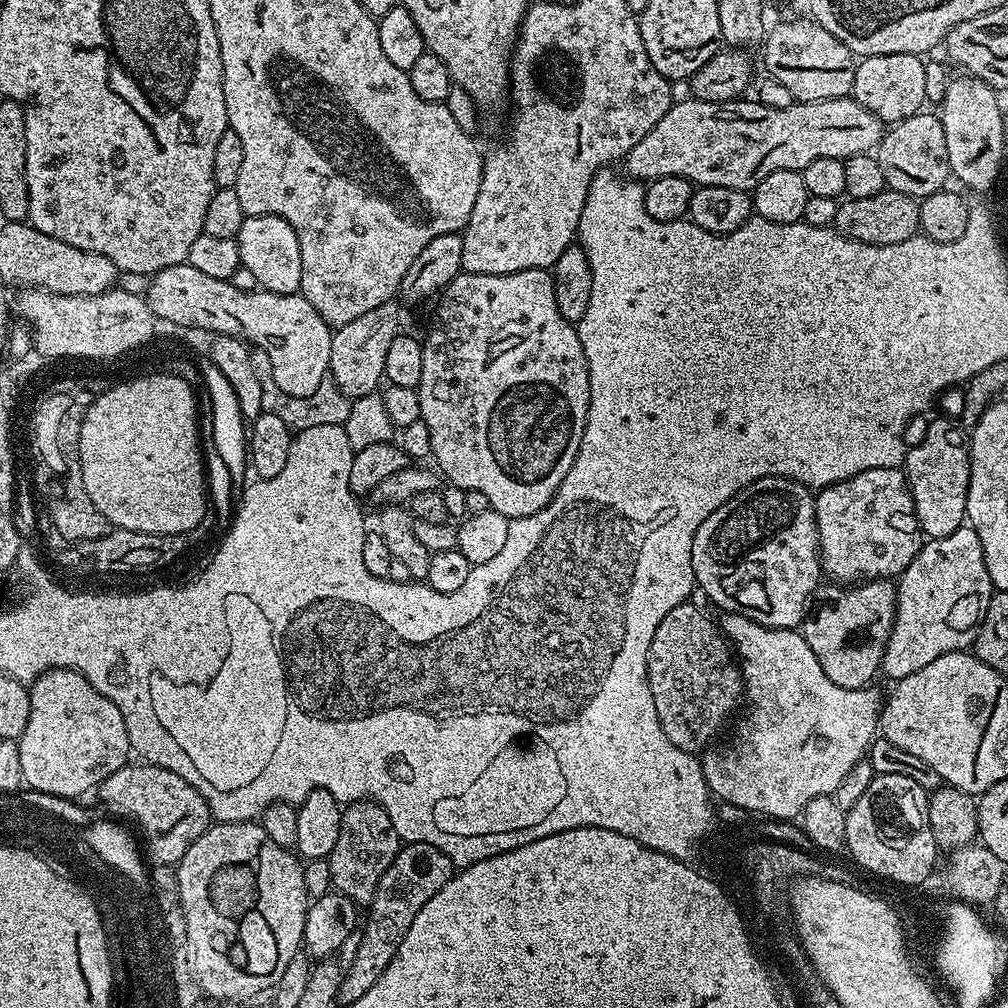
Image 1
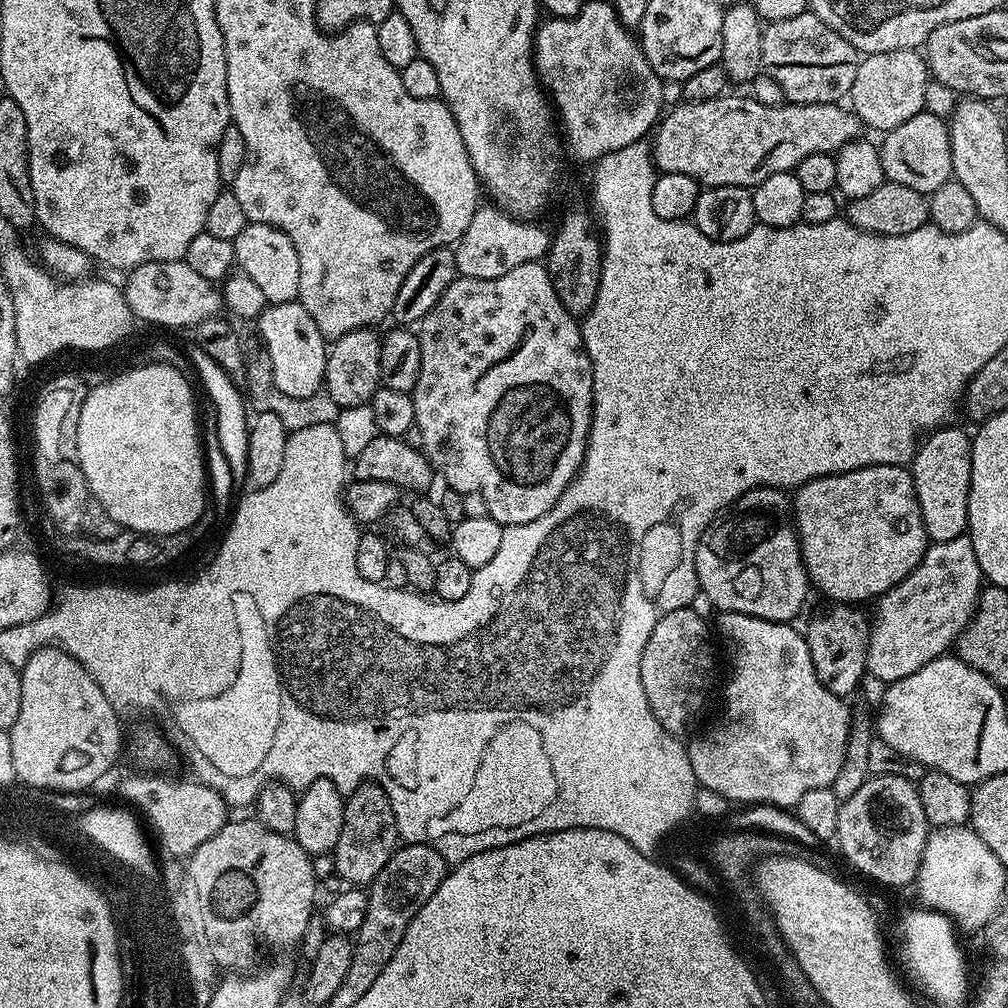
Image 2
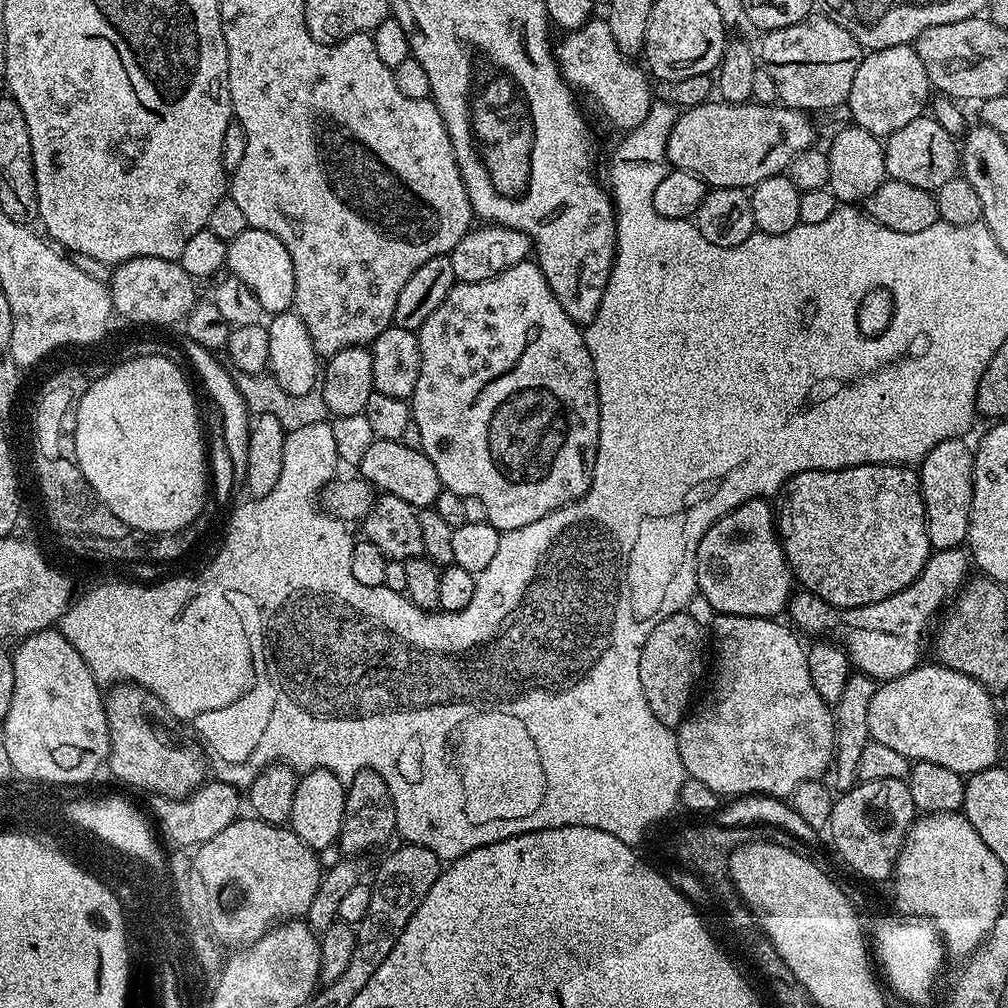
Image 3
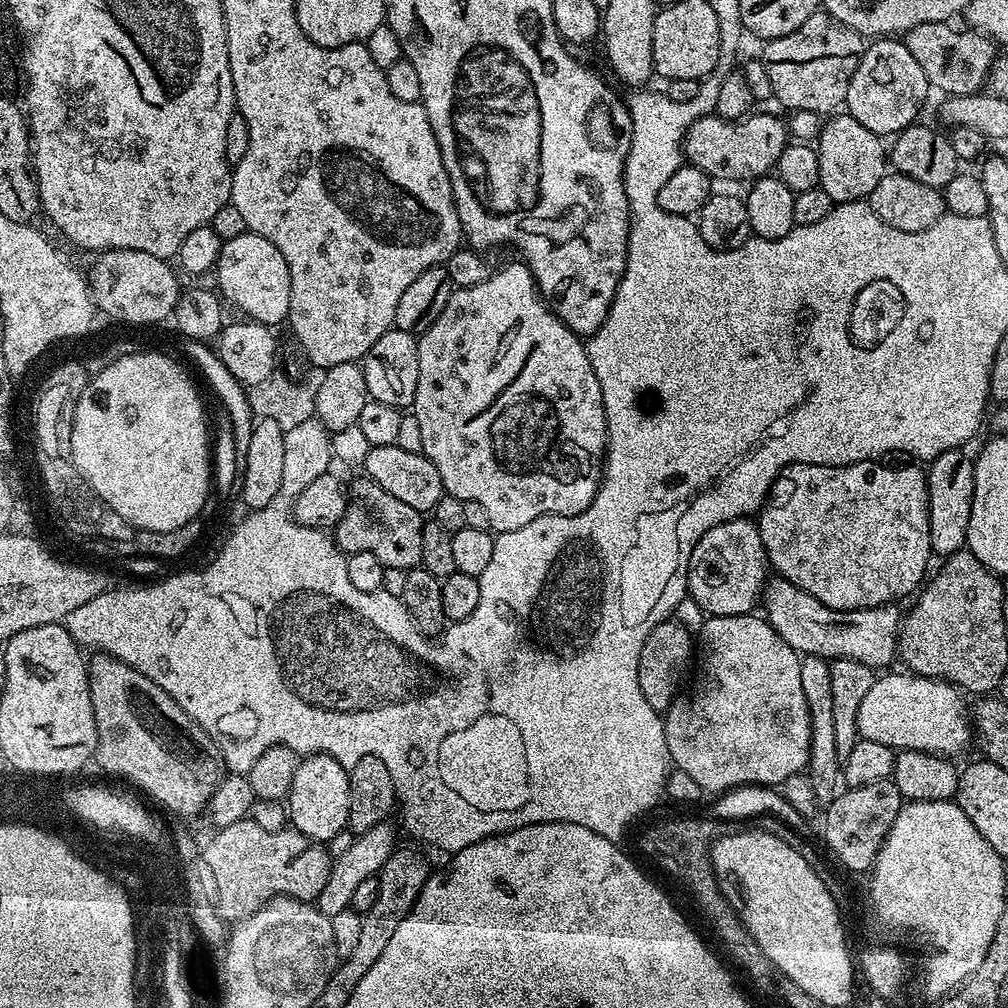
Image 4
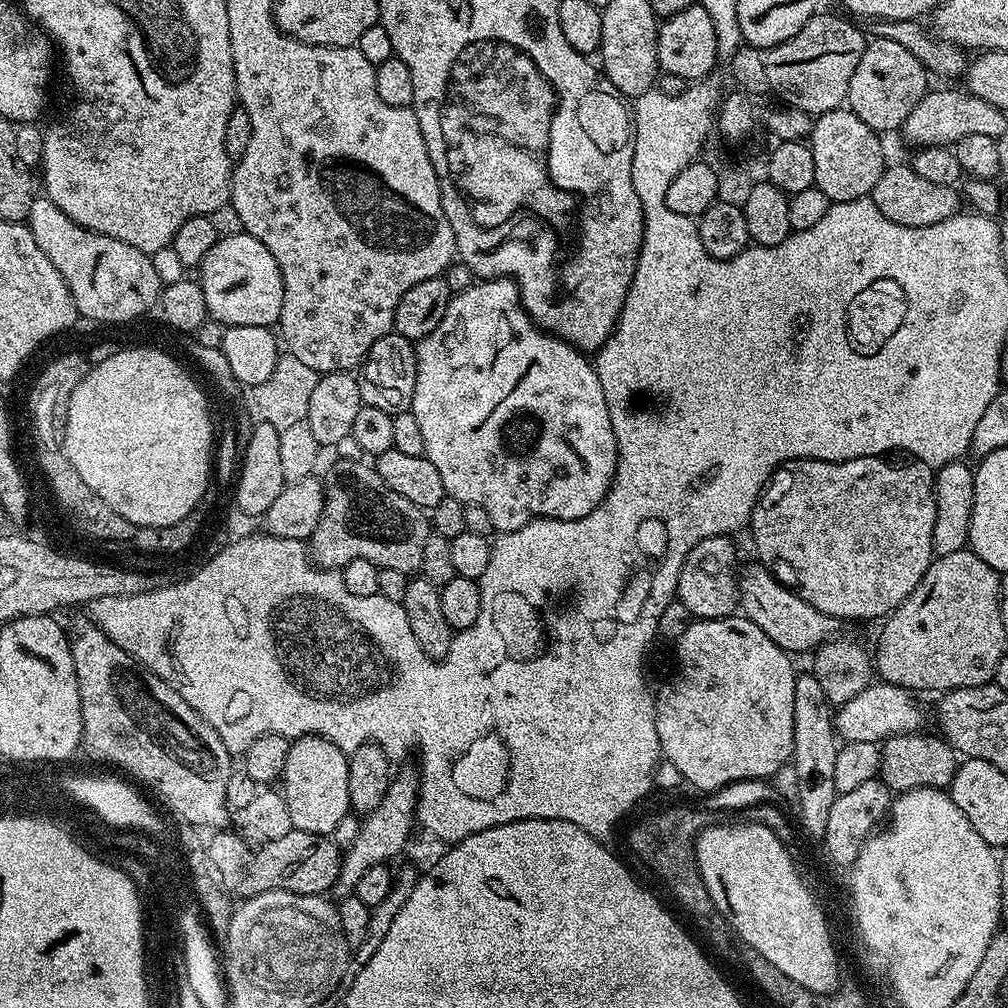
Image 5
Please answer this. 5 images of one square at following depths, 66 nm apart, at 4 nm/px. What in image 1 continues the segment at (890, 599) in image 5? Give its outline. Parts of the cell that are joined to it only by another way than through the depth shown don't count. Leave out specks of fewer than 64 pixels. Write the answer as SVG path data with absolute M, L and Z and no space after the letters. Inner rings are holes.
M900 468L862 470L854 478L819 489L816 498L816 533L820 539L820 570L829 581L845 586L865 580L886 580L899 577L907 570L918 550L926 542L920 531L914 498L908 489L908 479Z

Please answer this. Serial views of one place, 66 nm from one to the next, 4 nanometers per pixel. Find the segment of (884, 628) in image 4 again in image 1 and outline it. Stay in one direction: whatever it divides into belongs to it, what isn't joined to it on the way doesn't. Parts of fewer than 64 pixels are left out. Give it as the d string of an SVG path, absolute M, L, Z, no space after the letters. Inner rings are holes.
M965 526L954 530L954 534L950 534L946 538L938 538L937 540L929 539L918 550L918 554L914 558L914 562L910 562L910 566L904 572L901 572L896 584L896 617L892 623L892 633L888 639L888 645L884 651L884 663L882 665L883 675L889 676L889 681L895 682L906 678L910 674L914 674L918 670L922 670L922 666L930 666L930 662L934 662L934 658L942 658L942 654L947 652L962 652L971 649L976 642L976 635L980 629L980 623L984 620L986 610L990 606L990 598L994 589L990 582L990 570L986 570L986 558L982 558L982 542L978 542L978 534L970 526Z

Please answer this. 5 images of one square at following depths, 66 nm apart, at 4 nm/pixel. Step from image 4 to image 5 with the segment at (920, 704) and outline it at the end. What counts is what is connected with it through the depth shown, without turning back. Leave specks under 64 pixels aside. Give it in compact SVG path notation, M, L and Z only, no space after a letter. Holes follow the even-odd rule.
M873 682L862 694L839 705L834 716L836 735L844 742L874 742L880 744L889 736L901 736L903 732L920 732L924 724L924 712L915 695L907 688L893 684Z

